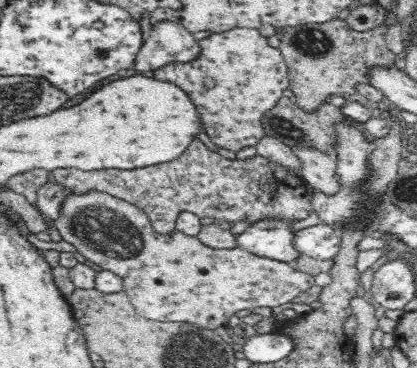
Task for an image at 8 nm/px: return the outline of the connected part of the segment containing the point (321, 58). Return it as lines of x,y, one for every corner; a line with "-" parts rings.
333,19
329,22
300,24
285,27
280,35
279,49
288,69
290,89
297,98
296,104
307,113
313,113
326,104
329,96
357,95
358,84
369,85
372,76
368,76
375,67
393,67
396,54
385,45
387,23
384,21
365,32
357,32
345,19

